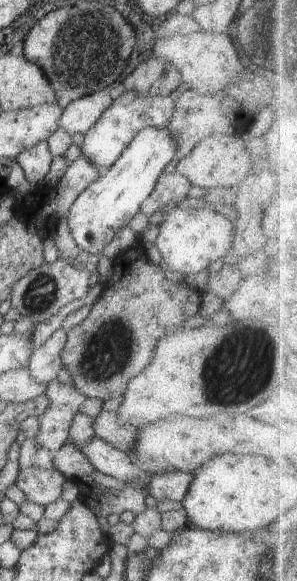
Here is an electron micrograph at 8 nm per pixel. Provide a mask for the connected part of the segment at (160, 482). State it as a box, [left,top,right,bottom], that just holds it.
[147,469,193,503]

